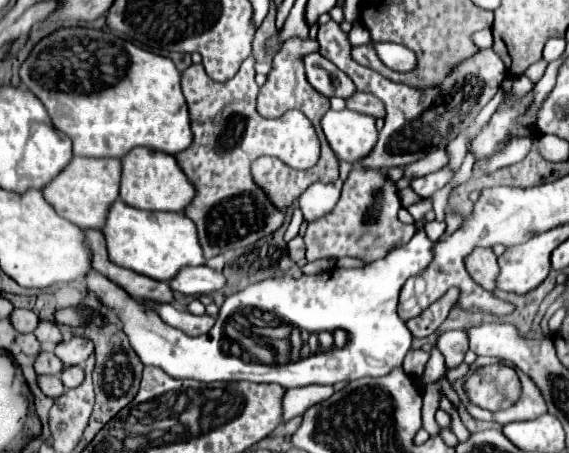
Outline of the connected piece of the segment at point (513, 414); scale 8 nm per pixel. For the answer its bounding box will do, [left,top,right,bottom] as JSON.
[498,374,546,424]

